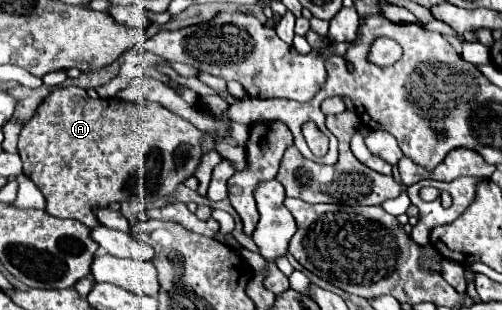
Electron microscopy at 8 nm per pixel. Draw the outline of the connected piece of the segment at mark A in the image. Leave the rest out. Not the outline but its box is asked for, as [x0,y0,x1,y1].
[20,87,214,229]

